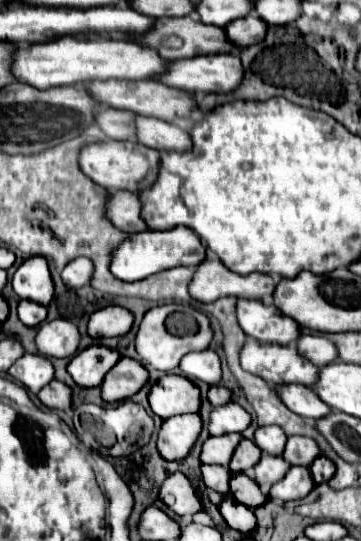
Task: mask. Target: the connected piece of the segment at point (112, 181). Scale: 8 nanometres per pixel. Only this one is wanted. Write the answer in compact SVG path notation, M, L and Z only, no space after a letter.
M108 140L108 142L94 142L94 144L86 144L80 148L78 154L78 166L82 168L82 172L96 182L98 186L106 188L108 192L112 190L130 190L130 192L138 192L140 188L146 188L148 184L154 182L156 174L158 174L158 152L134 142L134 140Z

